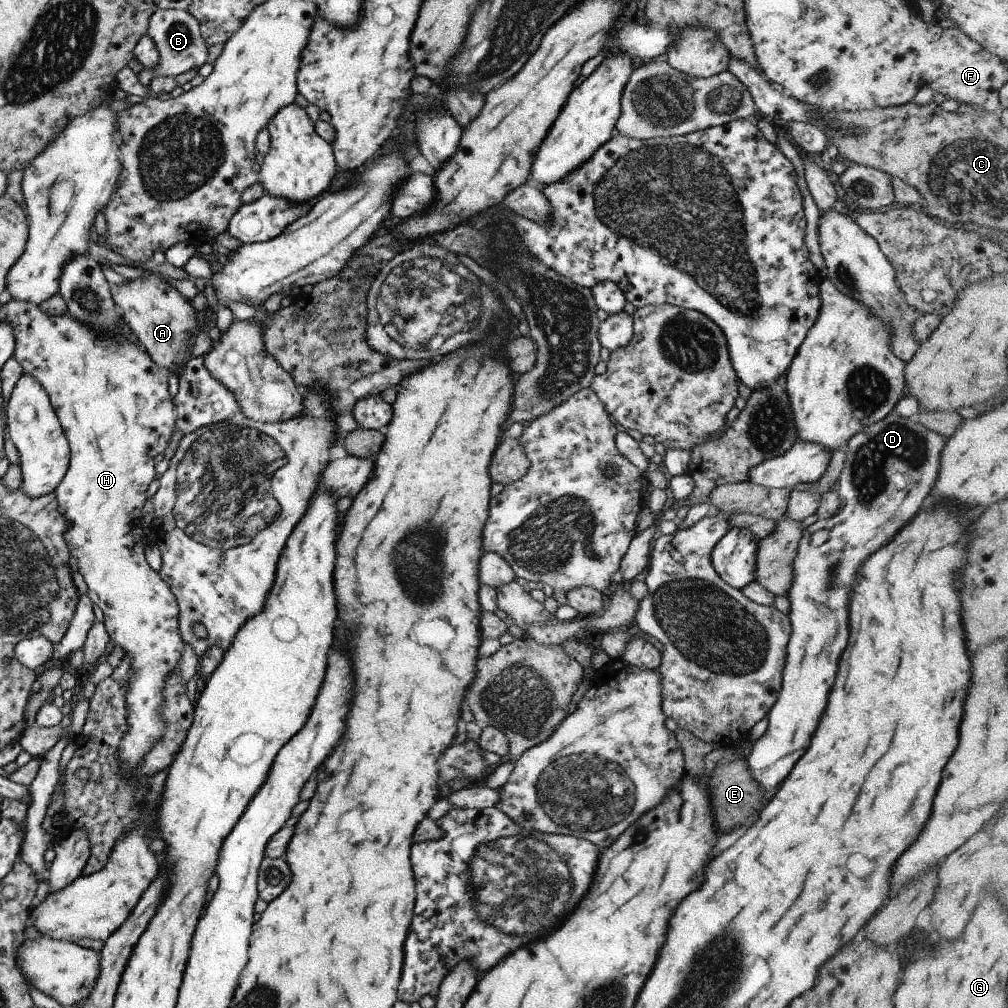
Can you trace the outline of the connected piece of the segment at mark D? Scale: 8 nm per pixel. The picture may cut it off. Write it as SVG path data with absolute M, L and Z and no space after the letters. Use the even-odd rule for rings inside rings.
M888 414L847 440L843 449L843 468L837 482L836 493L840 498L840 507L831 518L817 519L811 526L802 530L802 537L792 562L791 586L786 594L790 604L787 618L791 634L786 644L781 688L777 700L766 714L766 731L757 741L750 744L744 754L751 776L764 791L775 788L789 774L797 758L805 752L809 738L817 728L817 720L825 710L827 692L833 686L837 670L837 660L843 648L847 646L847 604L851 592L849 588L855 582L857 568L867 556L885 546L885 542L889 542L893 534L915 516L921 506L921 500L933 488L943 446L945 440L939 434L923 428L914 418L901 418L895 414ZM815 530L827 530L827 540L813 547L809 544L809 535Z

